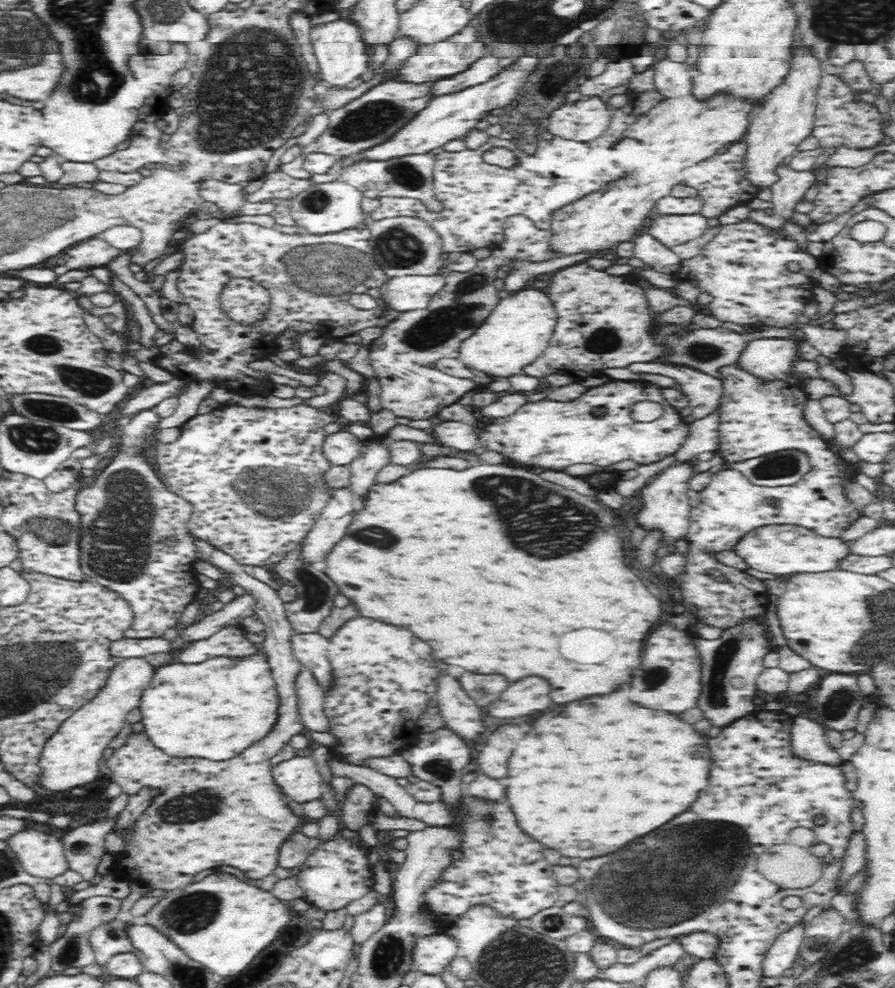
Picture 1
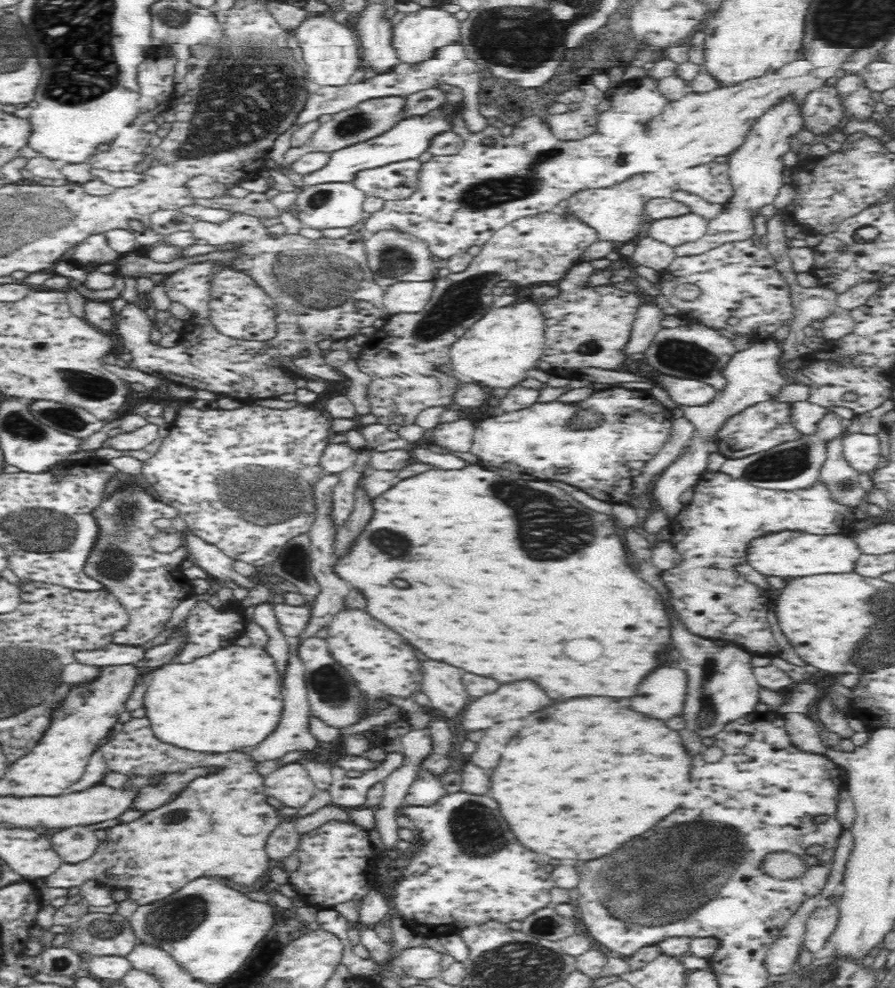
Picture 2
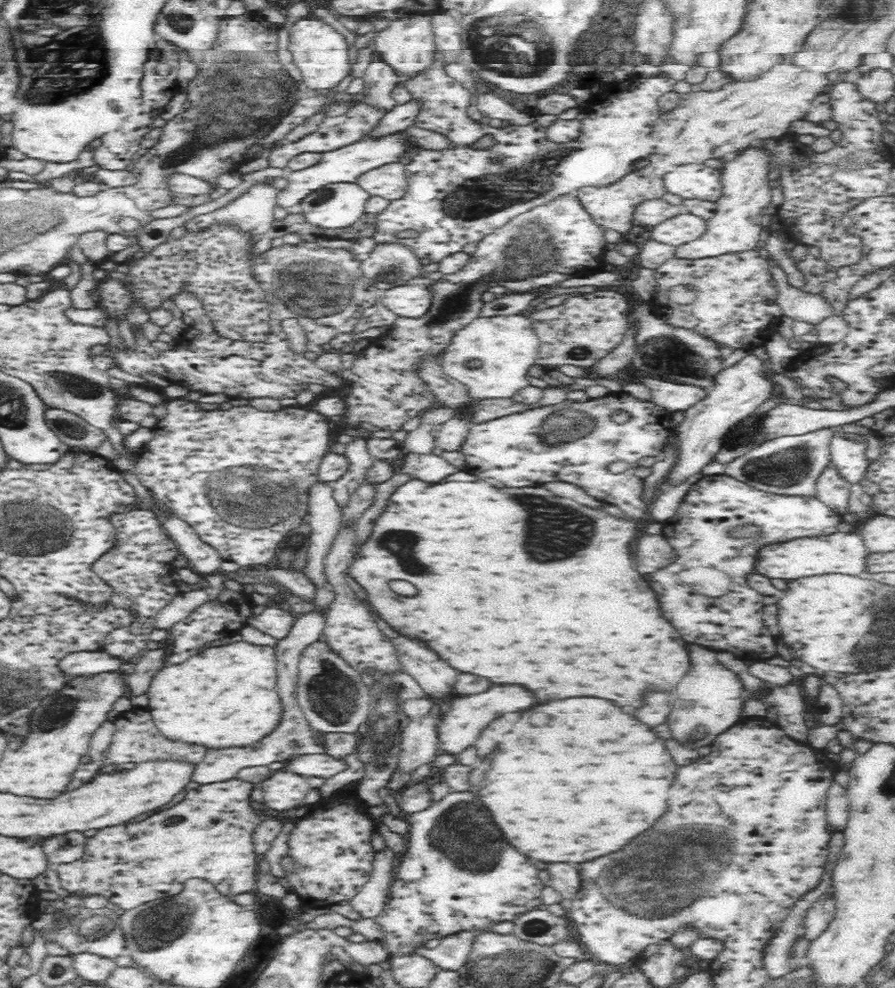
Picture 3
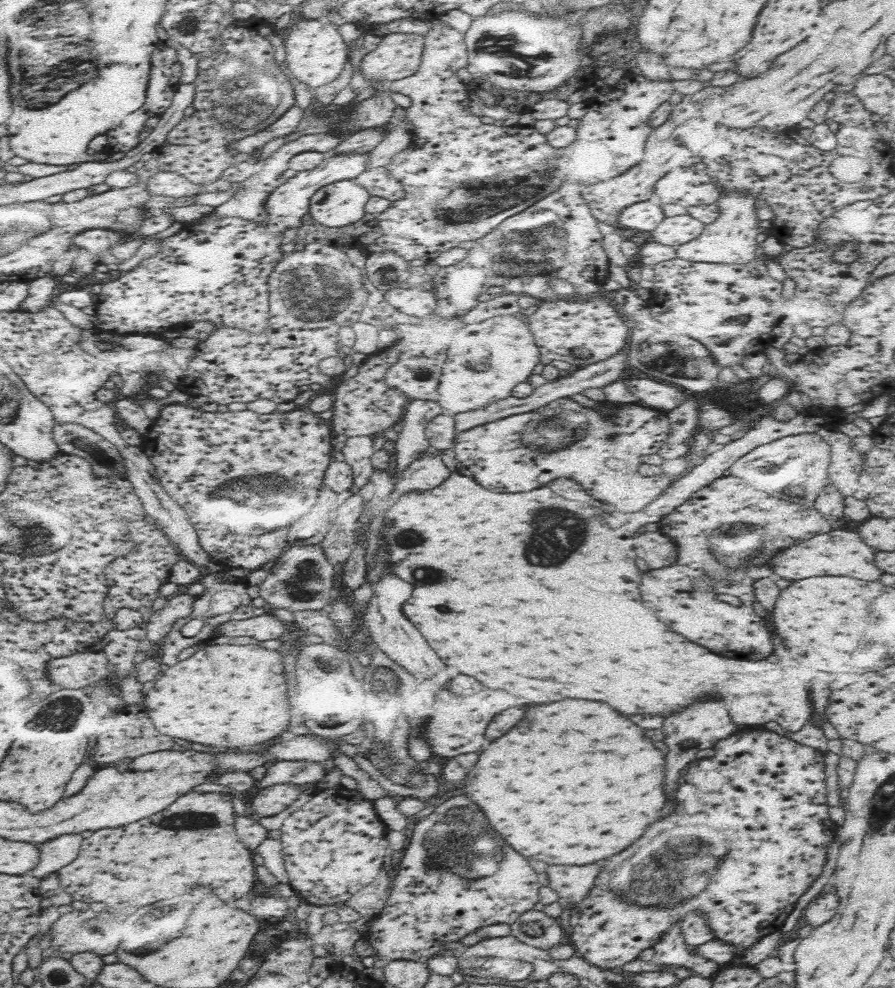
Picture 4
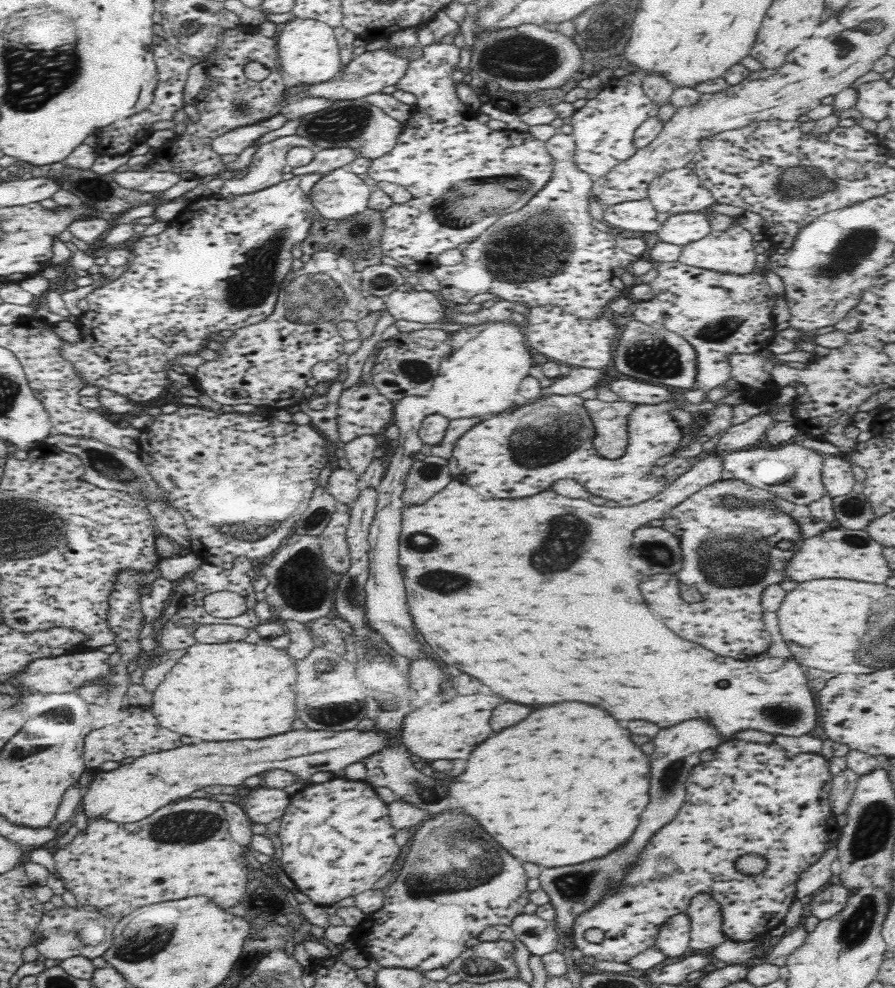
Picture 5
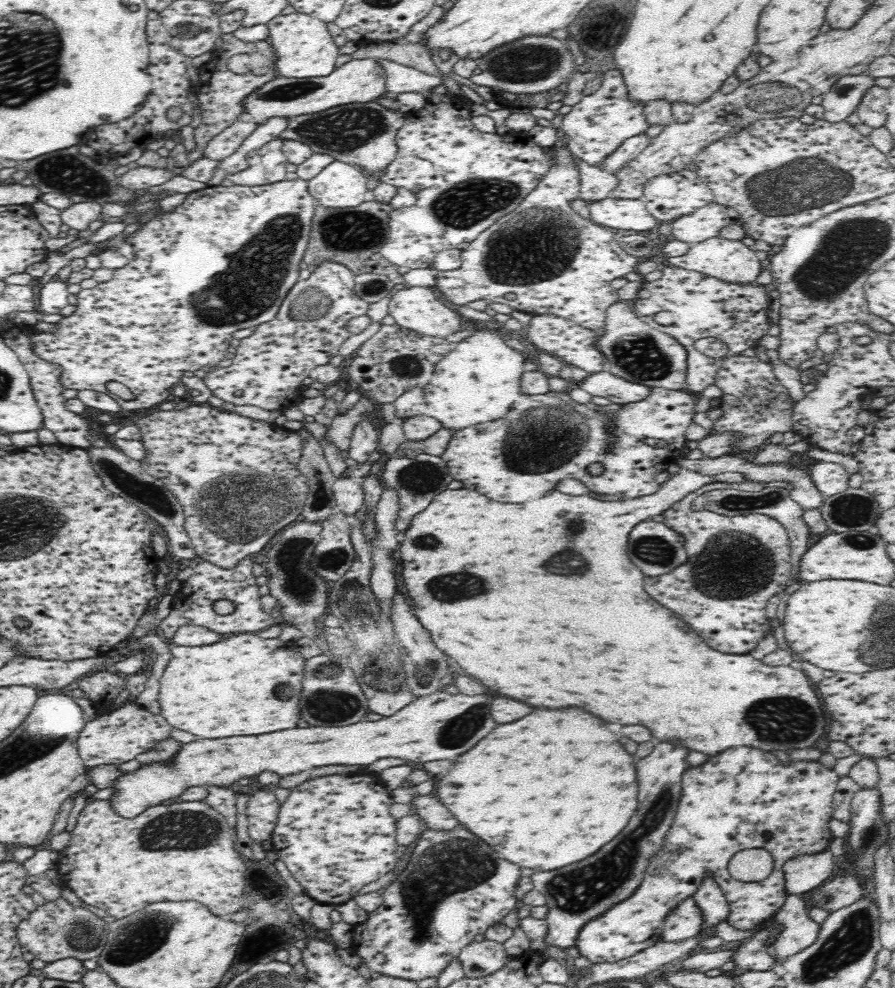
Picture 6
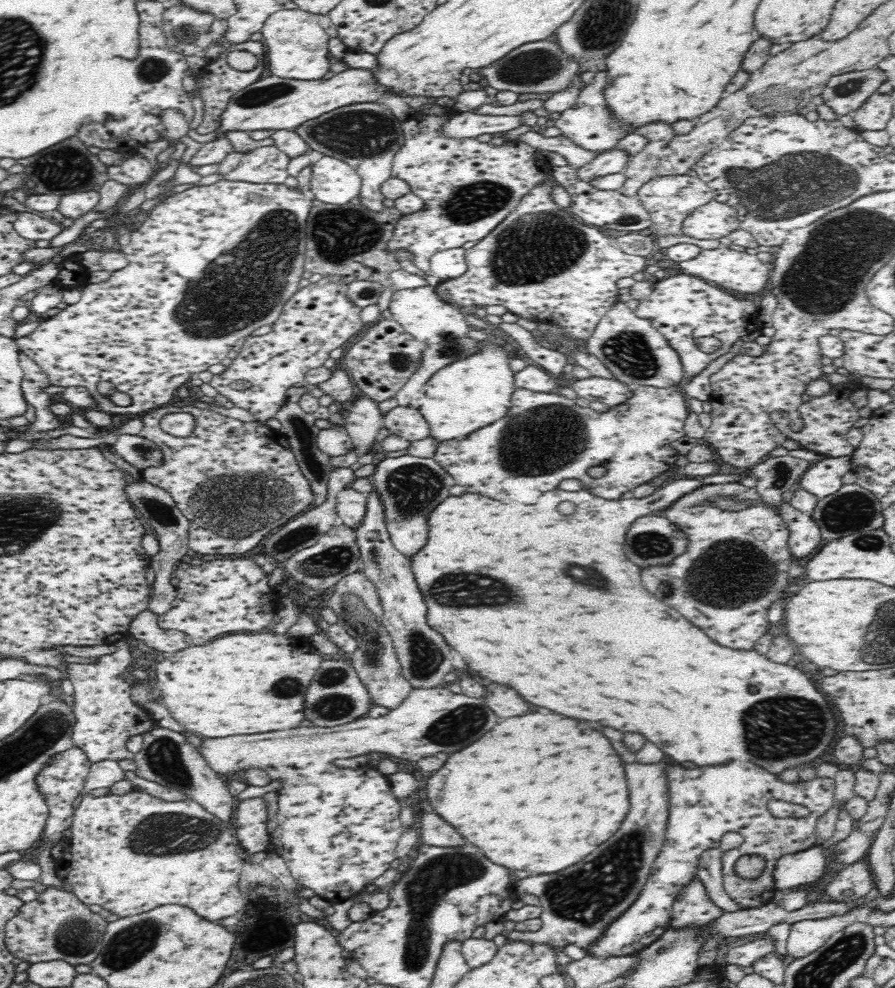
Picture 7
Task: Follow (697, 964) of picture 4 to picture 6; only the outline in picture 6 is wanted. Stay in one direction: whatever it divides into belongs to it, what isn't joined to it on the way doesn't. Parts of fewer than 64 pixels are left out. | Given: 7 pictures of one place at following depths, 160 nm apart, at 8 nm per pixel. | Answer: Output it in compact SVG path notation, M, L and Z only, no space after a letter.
M692 897L687 898L668 914L660 940L679 943L696 937L702 926L702 918L696 901Z

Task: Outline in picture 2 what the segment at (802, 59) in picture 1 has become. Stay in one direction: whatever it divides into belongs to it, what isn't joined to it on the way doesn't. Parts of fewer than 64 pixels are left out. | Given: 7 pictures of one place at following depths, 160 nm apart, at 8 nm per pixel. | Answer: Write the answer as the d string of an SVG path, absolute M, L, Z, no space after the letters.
M792 104L776 106L766 112L766 116L754 122L754 130L738 150L725 159L728 164L728 176L734 194L723 204L723 209L716 218L708 221L706 234L694 242L685 242L674 247L676 256L696 256L714 250L728 242L744 242L755 237L754 218L760 216L760 210L768 204L779 202L786 195L787 180L783 174L784 163L800 153L794 143L794 137L805 128L800 108Z

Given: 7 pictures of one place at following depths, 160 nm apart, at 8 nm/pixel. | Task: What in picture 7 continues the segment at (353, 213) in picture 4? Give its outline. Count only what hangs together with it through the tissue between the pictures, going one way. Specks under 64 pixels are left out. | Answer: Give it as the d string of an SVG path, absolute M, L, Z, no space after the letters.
M324 155L312 165L311 182L306 191L313 200L344 205L360 196L362 180L346 162Z

